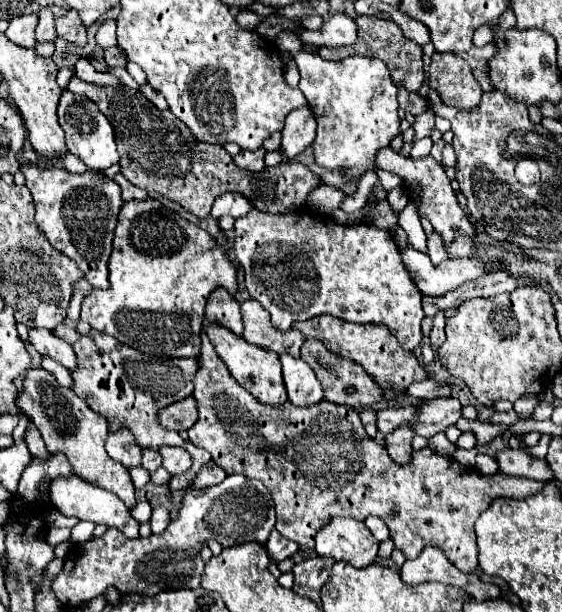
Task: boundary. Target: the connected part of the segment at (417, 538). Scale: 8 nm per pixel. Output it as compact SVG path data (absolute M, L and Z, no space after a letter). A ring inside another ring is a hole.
M215 289L207 301L205 319L203 319L203 343L201 343L201 355L197 359L199 369L193 377L193 397L197 401L199 419L189 429L189 441L197 447L203 447L211 453L215 463L227 473L241 473L249 479L259 479L271 493L275 511L277 511L277 523L275 529L291 541L299 543L301 551L309 551L315 547L315 535L317 531L329 523L333 517L353 517L365 521L369 515L383 517L391 531L391 539L397 549L405 553L407 559L417 557L423 547L433 545L445 551L449 561L465 573L477 571L477 543L475 543L475 521L477 517L491 505L491 501L499 497L529 497L541 491L545 481L525 479L525 477L511 477L511 475L481 475L475 469L467 469L461 463L457 463L453 457L447 459L433 449L425 447L419 451L413 451L413 463L407 463L401 467L399 463L393 463L389 459L389 453L383 445L379 445L375 439L371 439L361 423L359 411L353 411L351 407L331 403L327 399L319 401L311 407L295 407L289 401L279 407L263 405L253 395L249 395L231 375L221 357L215 353L209 337L207 327L211 323L219 323L227 329L231 329L231 307L239 307L239 301L229 295L225 289Z

